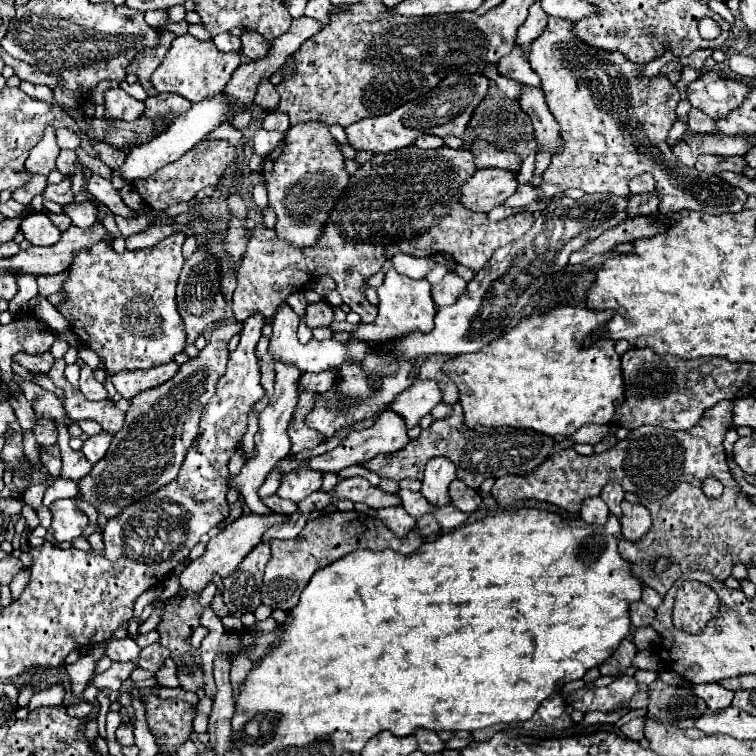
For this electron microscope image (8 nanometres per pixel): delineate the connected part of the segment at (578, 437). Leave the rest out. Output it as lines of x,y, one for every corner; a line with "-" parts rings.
588,423
588,425
580,427
580,429
572,435
572,439
574,439
576,443
596,445
596,443
600,443
600,441
608,435
608,429
610,429
610,425
594,425
594,423

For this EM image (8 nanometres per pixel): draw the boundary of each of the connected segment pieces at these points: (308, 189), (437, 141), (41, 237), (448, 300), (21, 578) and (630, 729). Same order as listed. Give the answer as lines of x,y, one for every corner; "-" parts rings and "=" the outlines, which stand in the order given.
324,123
292,125
282,143
268,157
264,157
262,175
268,187
270,205
278,215
278,237
300,247
316,243
330,209
344,193
350,179
348,171
344,169
344,157
336,147
334,137
328,133
328,125
=
422,135
416,139
416,145
420,145
422,149
438,149
444,145
444,141
436,135
=
44,213
28,215
22,221
20,231
36,247
50,247
50,245
56,245
60,241
60,229
56,229
=
448,271
444,275
444,279
432,287
432,299
440,307
452,305
464,293
464,289
466,289
466,281
462,277
458,277
454,271
=
22,569
10,583
10,589
12,589
12,599
18,599
20,593
24,591
24,587
28,585
28,579
30,579
30,571
28,569
=
640,717
640,719
632,719
630,723
622,725
620,731
622,731
628,739
632,739
632,741
640,741
640,739
644,737
644,719
642,719
642,717

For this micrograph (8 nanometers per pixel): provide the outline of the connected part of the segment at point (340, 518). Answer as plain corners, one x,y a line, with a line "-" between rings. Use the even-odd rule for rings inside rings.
358,511
324,513
318,519
308,521
306,527
300,531
300,535
296,539
288,539
288,541
274,539
270,543
272,559
268,561
266,571
264,571
262,603
272,607
272,609
290,611
298,603
298,597
304,591
304,587
308,585
314,571
330,565
332,561
338,561
340,557
348,555
350,551
356,551
358,547
360,549
372,549
372,551
394,549
396,553
408,555
408,553
414,553
422,543
424,543
424,539
422,539
422,535
418,533
416,527
406,537
396,537
376,517
368,515
368,523
366,523
366,517

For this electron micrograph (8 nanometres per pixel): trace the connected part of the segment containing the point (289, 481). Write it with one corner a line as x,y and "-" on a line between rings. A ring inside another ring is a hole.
300,467
300,471
290,471
282,475
282,485
278,489
278,495
282,499
290,499
294,503
302,501
304,497
312,495
322,487
322,475
320,471
312,471
306,467

